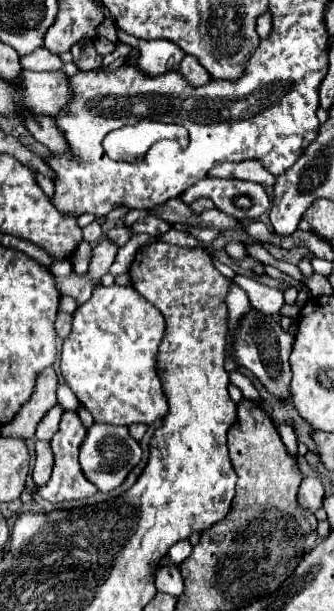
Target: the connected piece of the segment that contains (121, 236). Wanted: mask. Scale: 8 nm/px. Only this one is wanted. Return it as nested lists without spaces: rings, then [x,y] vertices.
[[[122,226],[119,228],[111,229],[107,233],[106,237],[109,240],[112,240],[112,242],[116,242],[118,247],[121,247],[130,239],[131,234],[126,227]]]

